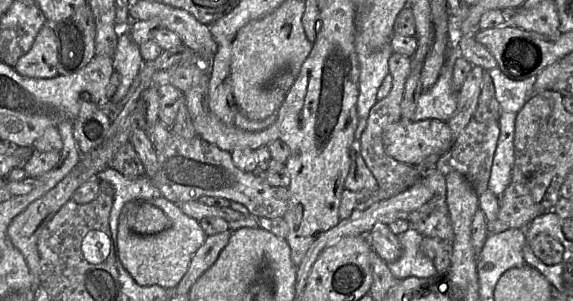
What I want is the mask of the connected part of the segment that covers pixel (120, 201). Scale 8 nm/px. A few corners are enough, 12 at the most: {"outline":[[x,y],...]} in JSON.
{"outline":[[108,167],[96,175],[114,190],[109,227],[114,239],[124,205],[161,197],[143,175],[126,178]]}

